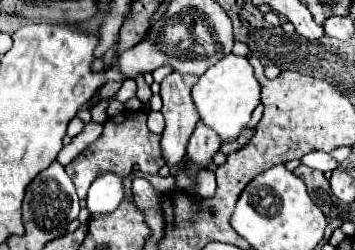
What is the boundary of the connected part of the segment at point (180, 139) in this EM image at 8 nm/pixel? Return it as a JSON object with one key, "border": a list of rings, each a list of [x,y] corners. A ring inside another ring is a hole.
{"border":[[[172,72],[168,74],[162,82],[160,82],[160,96],[164,100],[164,106],[162,106],[162,114],[166,118],[166,128],[162,132],[162,154],[166,158],[166,164],[168,166],[178,166],[182,164],[184,160],[184,154],[186,154],[186,144],[188,144],[188,138],[190,134],[194,132],[196,128],[196,122],[200,120],[198,118],[198,110],[194,106],[194,100],[190,96],[190,88],[198,82],[198,76],[194,74],[180,74],[180,72]]]}

